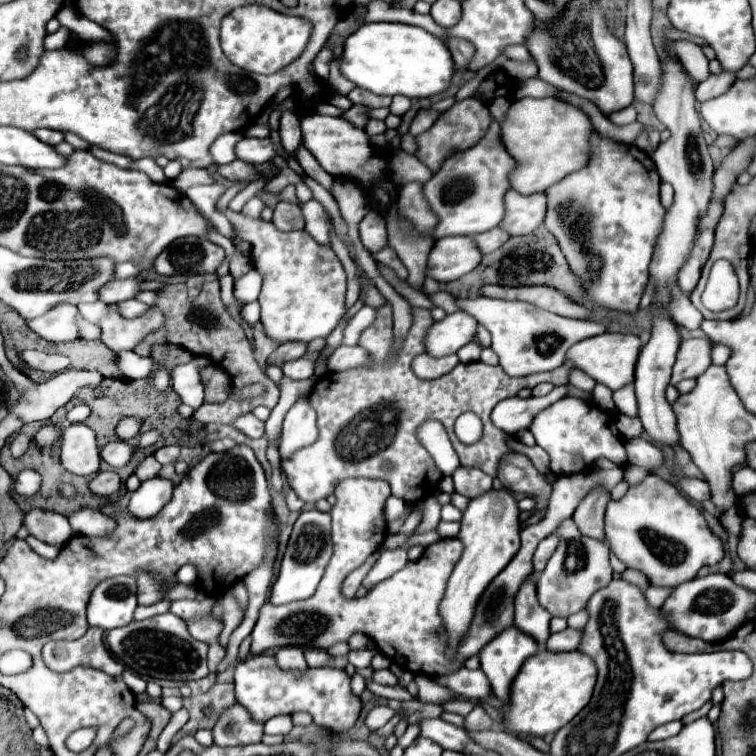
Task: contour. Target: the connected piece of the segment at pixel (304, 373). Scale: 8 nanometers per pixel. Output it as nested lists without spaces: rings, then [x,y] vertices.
[[[297,358],[283,366],[283,374],[291,380],[309,380],[309,378],[313,378],[313,368],[315,368],[315,364],[311,360]]]

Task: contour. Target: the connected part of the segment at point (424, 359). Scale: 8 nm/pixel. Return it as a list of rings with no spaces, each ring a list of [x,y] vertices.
[[[419,354],[419,356],[413,358],[411,368],[419,378],[431,380],[431,378],[439,378],[439,376],[447,374],[453,366],[457,366],[457,362],[459,362],[457,354],[451,354],[451,356],[445,356],[445,358],[433,358],[433,356],[429,358],[425,354]]]

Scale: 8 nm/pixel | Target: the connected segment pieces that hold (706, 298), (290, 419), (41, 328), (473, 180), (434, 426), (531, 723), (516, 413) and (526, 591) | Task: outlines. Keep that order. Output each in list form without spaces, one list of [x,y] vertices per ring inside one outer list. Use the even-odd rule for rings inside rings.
[[[717,260],[713,264],[703,292],[703,306],[709,310],[727,310],[737,304],[739,284],[729,260]]]
[[[305,392],[297,398],[297,402],[285,414],[283,436],[281,436],[281,446],[279,446],[281,458],[287,458],[293,450],[313,444],[315,438],[317,438],[315,410],[309,404],[309,392]]]
[[[57,304],[49,312],[25,322],[33,332],[37,332],[45,340],[69,342],[79,338],[79,332],[75,326],[75,314],[77,314],[77,308],[73,304]]]
[[[493,118],[489,132],[483,140],[479,140],[477,146],[449,156],[441,170],[423,184],[423,194],[429,202],[429,208],[439,220],[431,230],[433,240],[445,236],[475,236],[495,228],[505,214],[503,196],[509,190],[507,174],[513,170],[513,164],[513,158],[505,152],[499,140],[499,122]]]
[[[427,420],[417,428],[417,438],[423,444],[423,448],[433,456],[437,468],[445,476],[453,476],[453,472],[459,468],[459,458],[451,446],[451,440],[441,422]]]
[[[539,650],[535,656],[527,658],[519,670],[519,674],[515,676],[513,684],[511,684],[511,694],[505,706],[505,714],[503,714],[503,730],[525,738],[525,736],[535,736],[535,738],[543,738],[545,734],[555,734],[559,728],[563,728],[565,724],[569,724],[579,712],[581,708],[587,706],[587,702],[591,700],[593,694],[593,686],[597,680],[597,668],[593,664],[593,660],[581,652],[547,652],[547,650]]]
[[[555,386],[553,392],[549,392],[543,398],[505,398],[501,400],[501,404],[497,404],[491,412],[491,422],[501,428],[507,434],[515,434],[523,428],[529,428],[533,414],[541,412],[541,408],[547,408],[549,404],[557,402],[559,398],[563,398],[567,394],[565,386]]]
[[[527,578],[517,596],[515,596],[515,626],[523,630],[525,634],[533,634],[533,638],[539,642],[543,648],[545,640],[549,638],[549,612],[537,604],[537,588],[535,588],[535,578]]]

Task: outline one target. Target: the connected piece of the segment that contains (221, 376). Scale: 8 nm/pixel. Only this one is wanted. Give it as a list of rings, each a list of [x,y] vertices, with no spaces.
[[[207,366],[201,370],[201,382],[205,386],[205,402],[223,402],[229,396],[229,374],[219,366]]]

